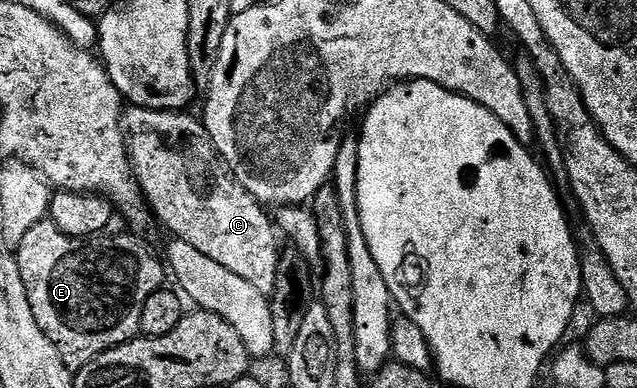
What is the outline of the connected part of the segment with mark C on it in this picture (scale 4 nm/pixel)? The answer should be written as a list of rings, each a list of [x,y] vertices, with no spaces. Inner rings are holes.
[[[131,106],[124,115],[124,130],[130,152],[130,166],[138,180],[142,196],[152,212],[171,231],[171,236],[180,241],[188,241],[192,249],[204,253],[204,257],[212,257],[216,265],[224,265],[224,269],[236,273],[236,277],[244,277],[248,285],[260,289],[260,293],[270,297],[276,289],[276,277],[280,246],[279,232],[276,223],[270,219],[267,208],[254,200],[233,175],[220,166],[220,156],[215,149],[210,134],[206,131],[205,122],[201,118],[193,119],[182,111],[157,111],[147,107]]]

